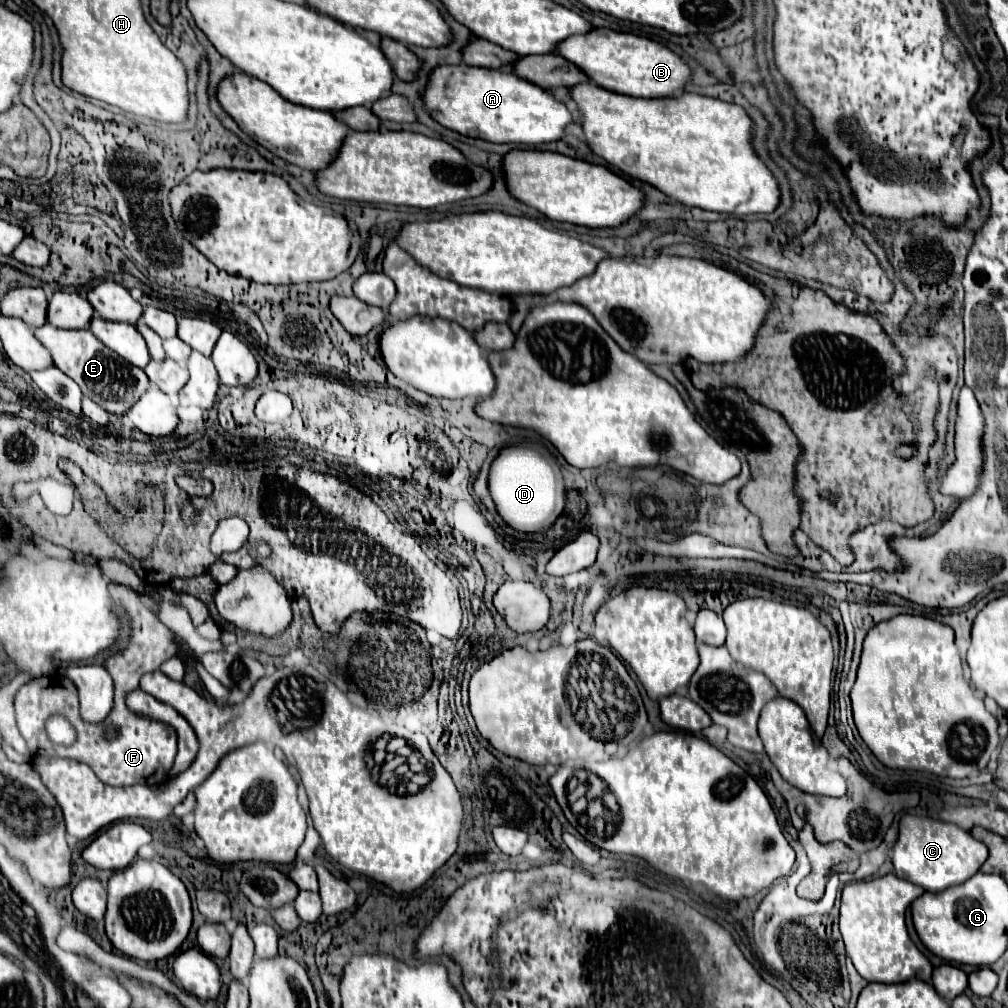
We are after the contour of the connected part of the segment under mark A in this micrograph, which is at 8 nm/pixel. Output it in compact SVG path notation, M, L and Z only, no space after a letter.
M440 66L430 76L430 82L424 90L424 102L428 112L436 122L442 126L456 130L470 138L482 138L496 144L544 144L544 142L558 142L566 134L566 126L574 124L572 114L568 108L554 100L552 94L524 78L516 76L508 70L484 70L474 66Z

